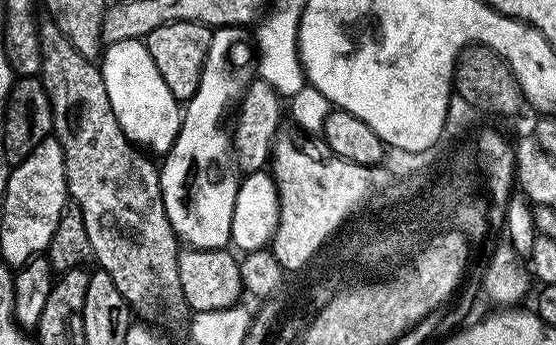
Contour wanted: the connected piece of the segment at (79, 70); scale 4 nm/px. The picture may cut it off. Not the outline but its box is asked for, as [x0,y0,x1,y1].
[37,18,187,323]

